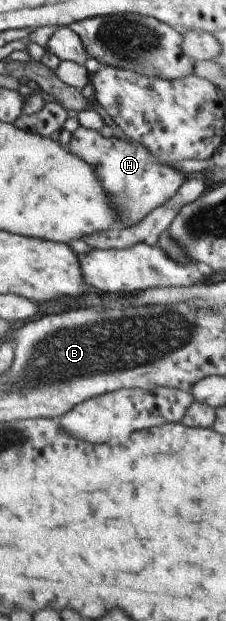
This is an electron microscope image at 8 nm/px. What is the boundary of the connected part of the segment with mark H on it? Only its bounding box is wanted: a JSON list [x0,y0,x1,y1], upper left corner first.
[66,126,188,230]

